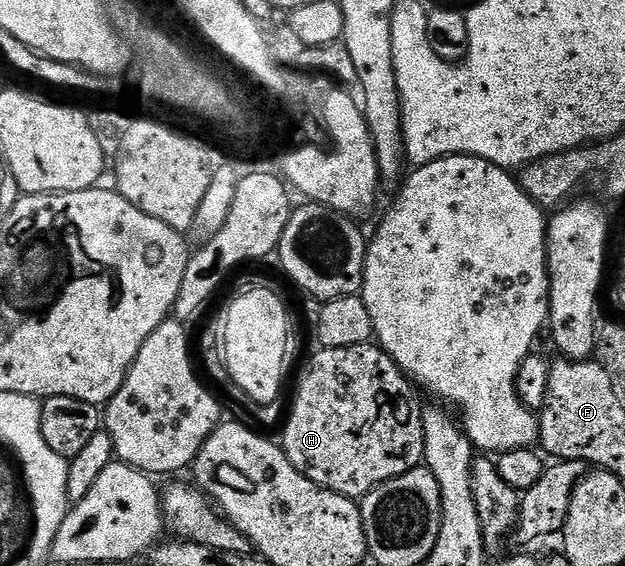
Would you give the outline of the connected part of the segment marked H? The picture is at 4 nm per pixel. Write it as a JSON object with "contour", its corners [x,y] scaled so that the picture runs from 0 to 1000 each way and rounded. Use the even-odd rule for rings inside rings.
{"contour":[[[595,602],[560,610],[554,617],[520,613],[507,622],[480,655],[467,728],[462,733],[459,728],[451,754],[454,802],[470,829],[525,867],[574,883],[605,857],[674,823],[678,809],[678,726],[666,707],[667,686],[638,645]]]}

